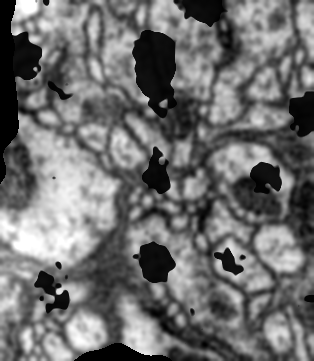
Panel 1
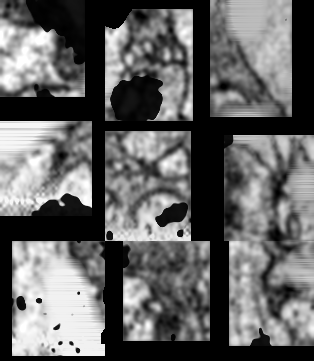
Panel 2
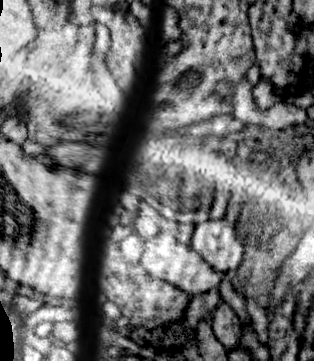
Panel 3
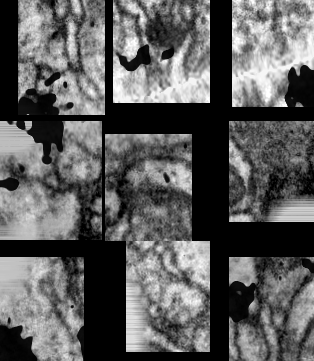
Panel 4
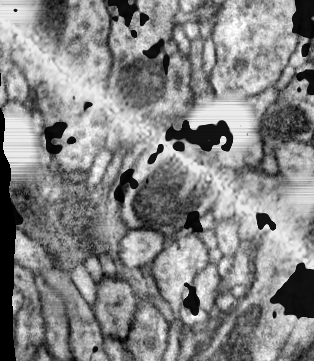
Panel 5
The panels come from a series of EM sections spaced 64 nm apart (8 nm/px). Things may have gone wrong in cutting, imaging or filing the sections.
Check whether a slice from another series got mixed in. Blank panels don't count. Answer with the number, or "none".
2

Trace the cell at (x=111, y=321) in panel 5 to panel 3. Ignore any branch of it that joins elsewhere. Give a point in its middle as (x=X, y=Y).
(x=226, y=327)

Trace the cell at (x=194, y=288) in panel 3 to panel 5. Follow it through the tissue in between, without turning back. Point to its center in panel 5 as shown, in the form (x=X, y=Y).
(x=178, y=265)

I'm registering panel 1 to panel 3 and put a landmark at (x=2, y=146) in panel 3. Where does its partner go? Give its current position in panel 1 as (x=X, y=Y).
(x=30, y=129)

